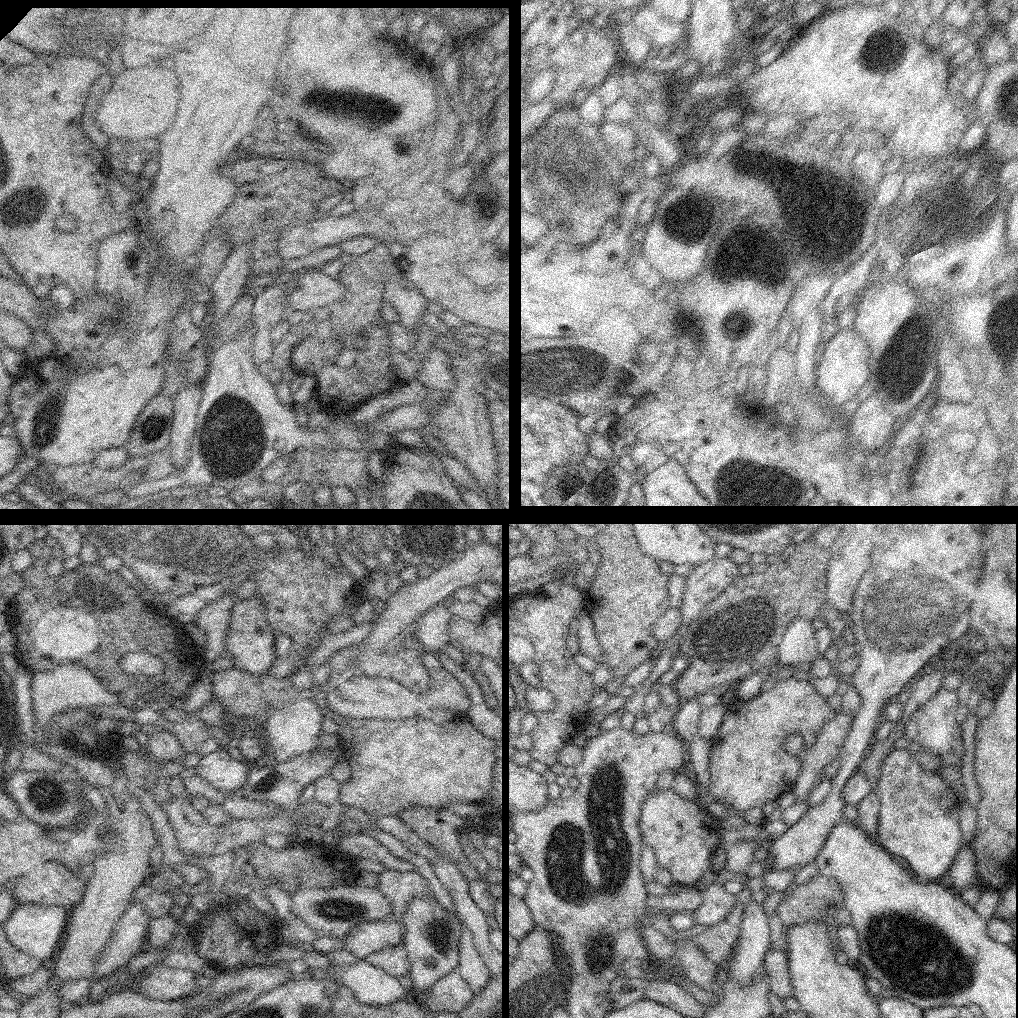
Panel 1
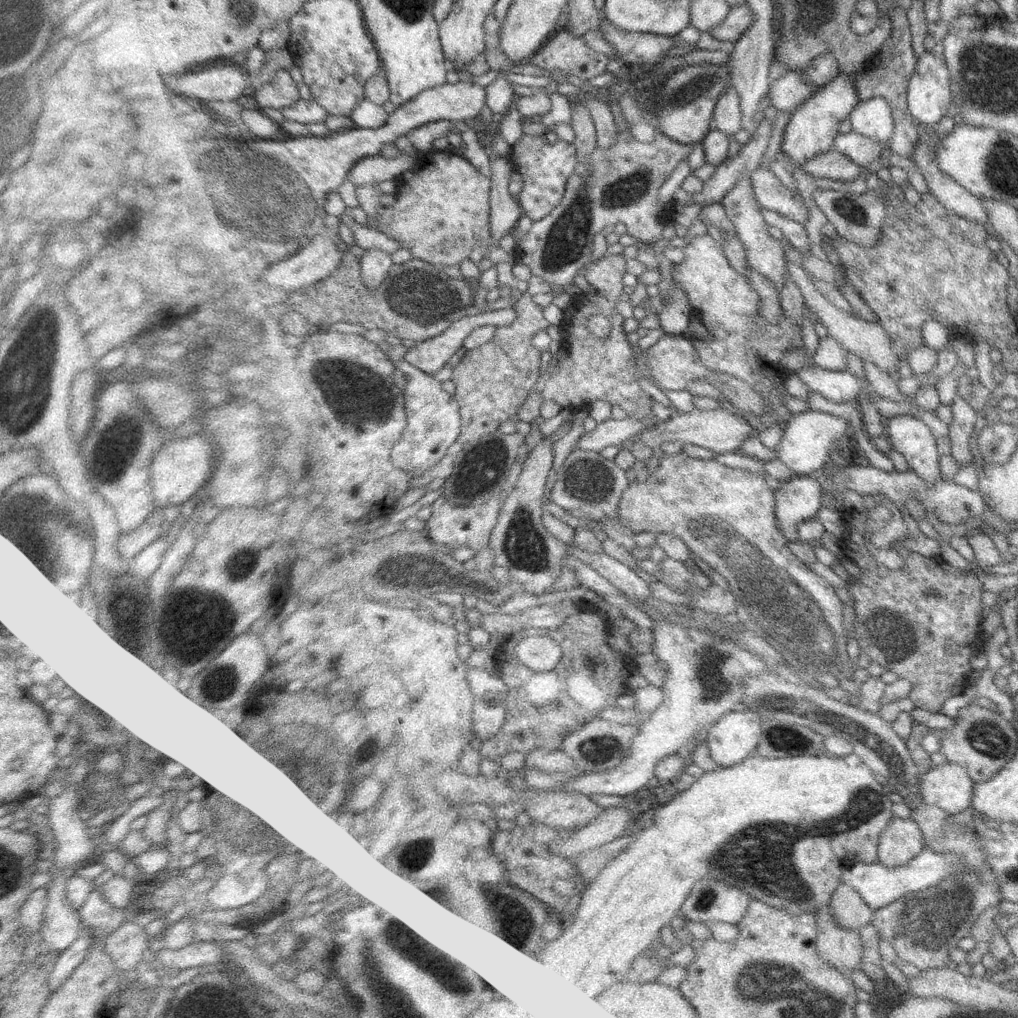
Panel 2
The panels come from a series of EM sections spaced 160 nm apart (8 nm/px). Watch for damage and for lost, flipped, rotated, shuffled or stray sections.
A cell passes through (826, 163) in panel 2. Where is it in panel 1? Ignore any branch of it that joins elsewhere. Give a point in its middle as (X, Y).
(366, 938)

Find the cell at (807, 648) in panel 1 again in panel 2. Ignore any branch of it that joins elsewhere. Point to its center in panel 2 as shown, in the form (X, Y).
(375, 269)

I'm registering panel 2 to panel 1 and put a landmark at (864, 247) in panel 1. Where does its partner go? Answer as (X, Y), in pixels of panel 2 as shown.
(103, 565)

